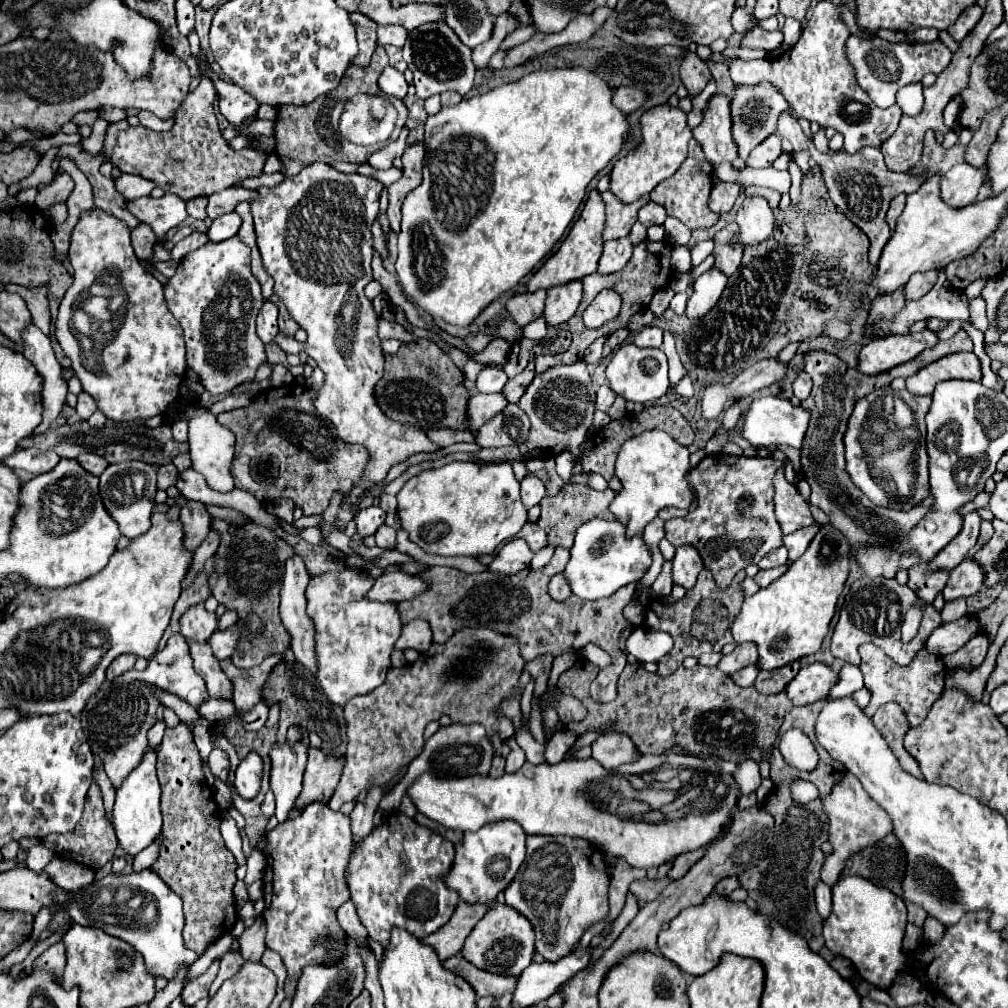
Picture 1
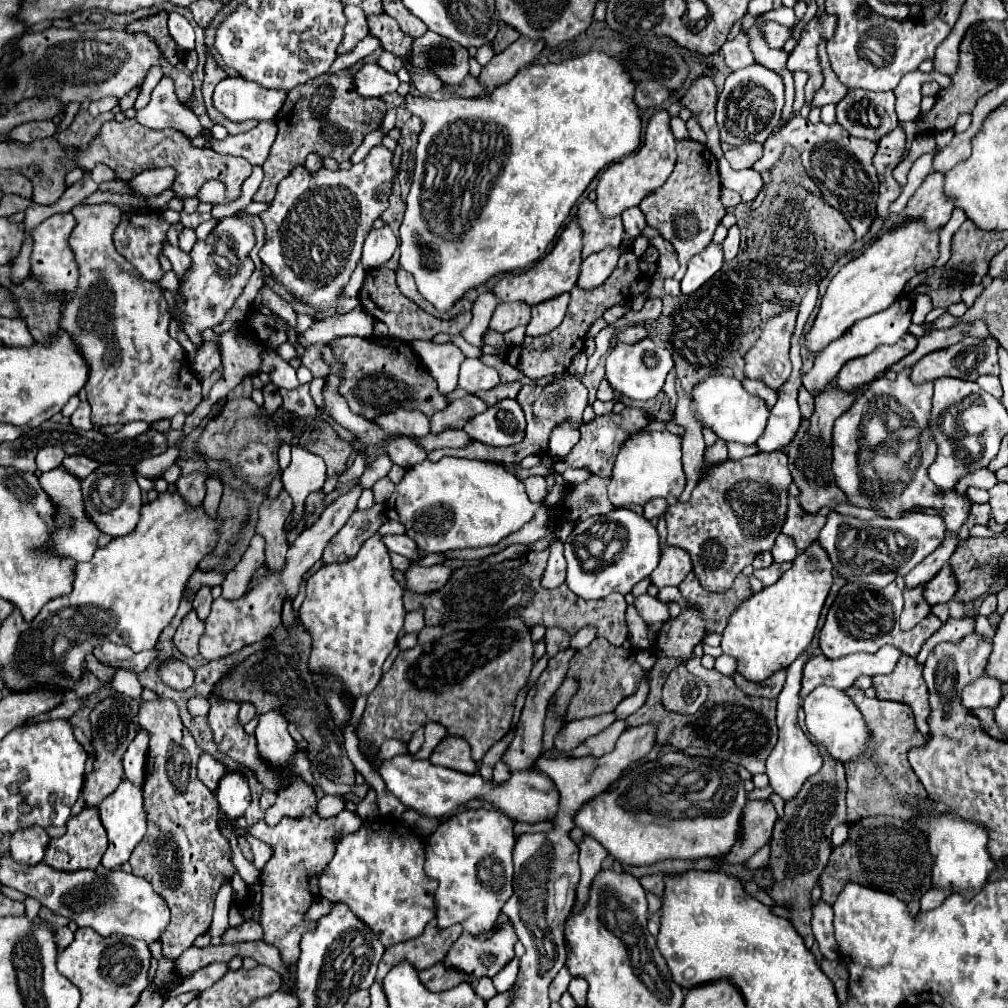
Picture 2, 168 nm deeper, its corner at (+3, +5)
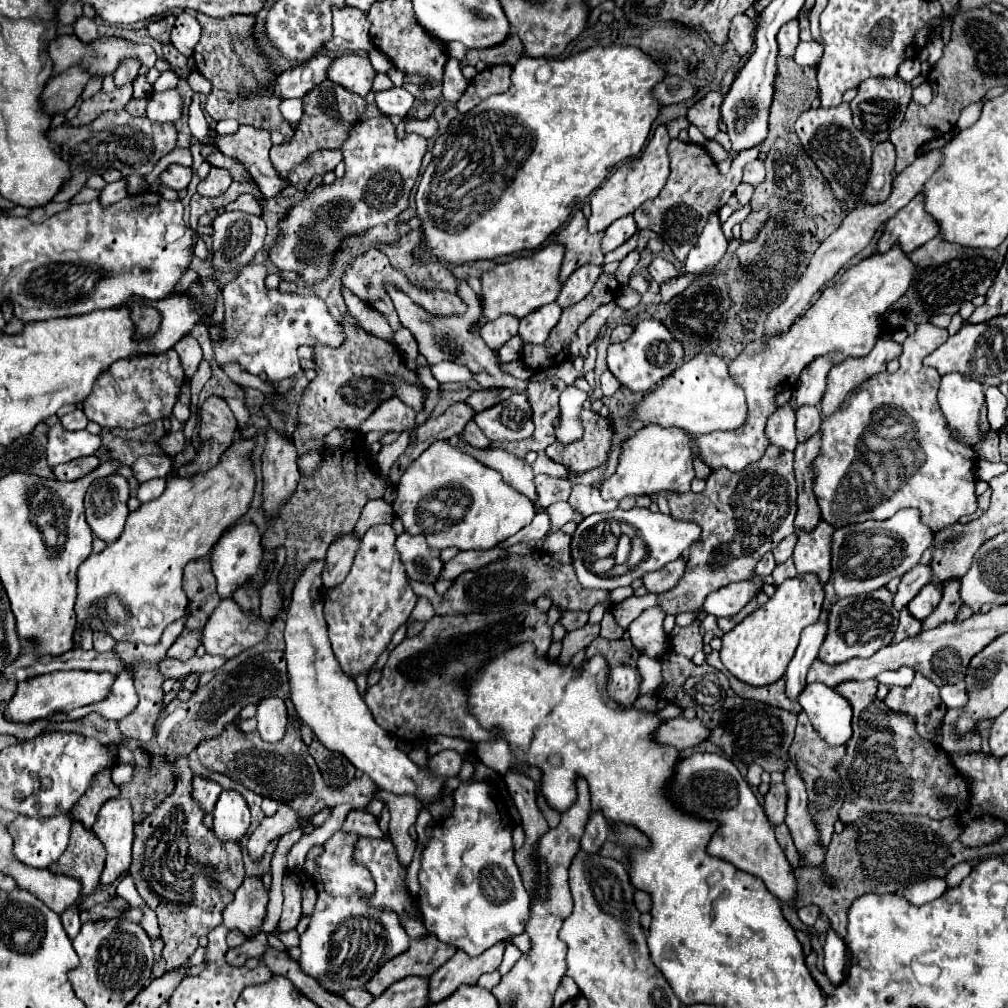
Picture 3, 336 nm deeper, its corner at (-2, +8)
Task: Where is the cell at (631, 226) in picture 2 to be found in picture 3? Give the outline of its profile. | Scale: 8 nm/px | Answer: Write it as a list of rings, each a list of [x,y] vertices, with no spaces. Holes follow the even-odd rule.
[[[631,215],[611,223],[603,235],[603,243],[601,243],[601,251],[603,253],[609,253],[613,249],[617,249],[619,245],[623,245],[631,235],[635,235],[637,227],[635,227],[635,221]]]

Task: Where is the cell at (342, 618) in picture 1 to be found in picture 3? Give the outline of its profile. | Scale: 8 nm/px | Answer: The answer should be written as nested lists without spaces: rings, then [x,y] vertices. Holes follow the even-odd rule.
[[[391,525],[369,527],[355,553],[347,579],[339,587],[325,591],[329,641],[341,669],[351,677],[357,677],[373,667],[377,657],[387,649],[393,633],[409,619],[419,599],[407,581],[395,549],[395,539],[397,535]]]

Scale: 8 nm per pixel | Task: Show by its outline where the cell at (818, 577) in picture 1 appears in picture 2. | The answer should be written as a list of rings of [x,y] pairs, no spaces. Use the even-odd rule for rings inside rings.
[[[816,540],[794,558],[792,568],[778,582],[746,598],[730,616],[722,634],[722,650],[738,660],[738,674],[760,682],[776,670],[790,666],[810,646],[830,586],[832,562]]]

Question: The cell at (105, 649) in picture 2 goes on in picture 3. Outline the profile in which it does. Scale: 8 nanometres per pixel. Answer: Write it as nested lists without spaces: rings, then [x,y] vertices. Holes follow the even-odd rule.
[[[95,631],[93,633],[93,649],[99,651],[99,653],[105,653],[105,651],[111,651],[115,647],[115,639],[111,639],[111,635],[107,633],[101,633],[101,631]]]

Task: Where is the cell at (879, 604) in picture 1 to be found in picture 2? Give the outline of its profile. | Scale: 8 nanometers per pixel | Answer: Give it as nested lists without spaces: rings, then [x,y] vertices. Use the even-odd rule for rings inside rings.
[[[848,582],[842,586],[838,592],[834,604],[828,610],[826,624],[820,632],[820,648],[826,658],[842,658],[854,652],[878,652],[882,646],[890,644],[896,646],[898,650],[906,652],[908,656],[916,656],[928,636],[932,636],[940,626],[940,618],[934,614],[928,614],[920,626],[902,632],[898,630],[898,618],[900,618],[900,606],[902,606],[902,590],[896,586],[896,582],[876,588],[876,586],[866,586],[858,582]]]

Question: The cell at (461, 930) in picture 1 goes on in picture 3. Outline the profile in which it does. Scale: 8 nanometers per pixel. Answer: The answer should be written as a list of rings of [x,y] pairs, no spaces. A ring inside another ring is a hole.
[[[427,935],[423,939],[411,941],[411,947],[405,955],[397,955],[389,963],[385,963],[367,983],[365,989],[379,997],[391,983],[405,979],[405,977],[431,977],[447,959],[455,955],[455,947],[449,947],[447,943],[439,943],[439,939],[433,939],[433,935]]]

